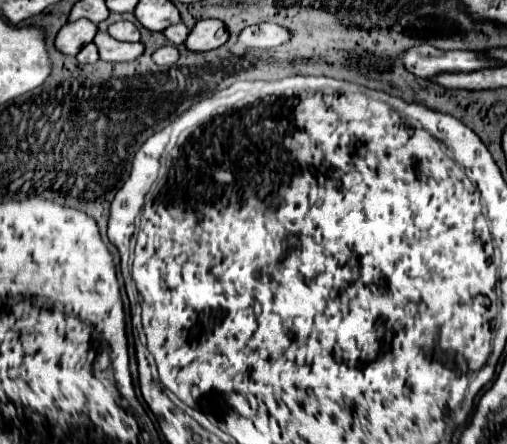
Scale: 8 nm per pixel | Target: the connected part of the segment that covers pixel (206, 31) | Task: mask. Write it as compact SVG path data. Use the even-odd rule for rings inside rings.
M204 19L194 25L186 39L186 47L192 51L210 51L218 49L228 41L226 25L218 19Z

